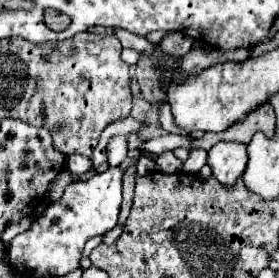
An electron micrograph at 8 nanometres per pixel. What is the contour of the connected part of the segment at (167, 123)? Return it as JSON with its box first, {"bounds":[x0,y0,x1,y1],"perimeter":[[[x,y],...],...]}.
{"bounds":[158,102,184,136],"perimeter":[[[164,102],[164,104],[160,104],[158,108],[160,108],[160,122],[162,122],[162,128],[164,128],[166,132],[182,134],[182,136],[184,136],[184,130],[182,130],[182,128],[178,128],[178,126],[176,126],[176,122],[174,122],[174,118],[172,118],[172,114],[168,114],[170,104],[168,104],[168,102]]]}

